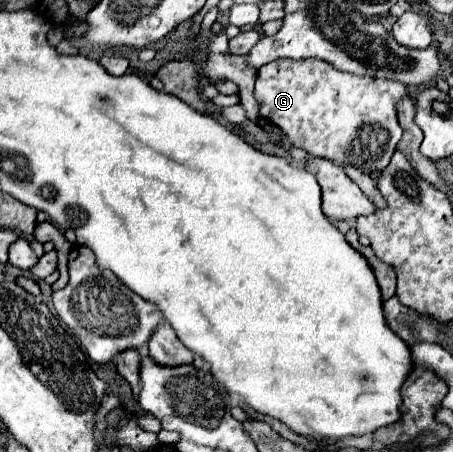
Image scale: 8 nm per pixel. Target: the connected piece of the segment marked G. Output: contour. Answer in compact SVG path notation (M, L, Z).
M309 58L309 60L275 60L259 68L257 82L255 82L255 98L261 104L261 116L275 126L279 126L289 140L313 156L329 158L337 164L351 164L365 174L377 174L381 172L393 152L397 142L401 140L401 126L397 122L397 108L395 104L409 94L409 90L403 84L397 84L395 80L375 80L367 76L355 76L349 72L335 70L331 64Z

